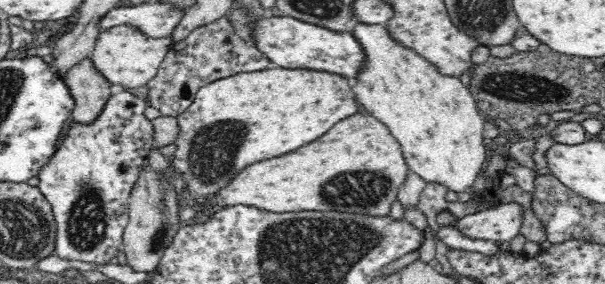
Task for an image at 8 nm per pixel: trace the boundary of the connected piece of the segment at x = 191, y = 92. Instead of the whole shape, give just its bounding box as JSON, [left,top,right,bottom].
[148,17,275,116]

